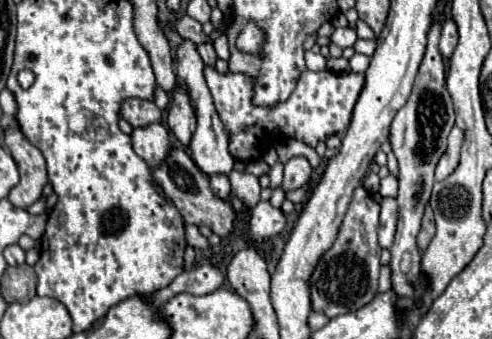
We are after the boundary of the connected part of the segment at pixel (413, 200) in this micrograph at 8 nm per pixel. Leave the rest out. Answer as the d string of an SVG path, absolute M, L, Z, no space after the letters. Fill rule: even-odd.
M444 18L436 20L428 32L428 46L424 60L420 64L420 72L414 80L412 94L408 102L396 112L390 128L390 142L392 150L398 158L400 164L400 190L398 190L398 206L400 206L400 218L398 218L398 228L396 228L396 238L394 246L390 248L392 260L392 288L398 294L398 308L412 308L414 300L414 286L412 282L418 278L420 272L420 250L416 246L416 236L420 230L420 220L424 216L424 206L430 200L432 184L434 184L434 168L440 160L440 156L446 152L446 138L454 126L454 108L450 94L446 90L446 74L444 74L444 62L438 52L438 40L440 40L440 30L442 30Z

